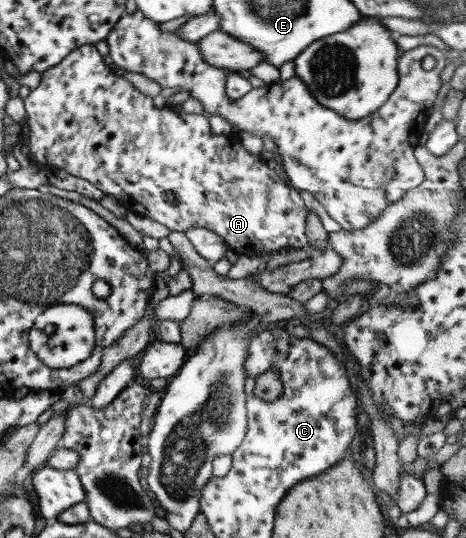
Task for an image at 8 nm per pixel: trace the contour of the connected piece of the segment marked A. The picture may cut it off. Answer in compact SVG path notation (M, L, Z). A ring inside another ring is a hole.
M84 44L69 52L58 64L51 66L44 72L40 73L39 84L34 89L29 90L29 94L22 100L25 110L21 140L28 145L30 151L30 162L32 166L36 166L38 170L60 169L68 172L75 177L80 177L94 185L103 195L115 197L116 200L122 198L130 204L130 207L138 214L149 220L154 220L158 224L166 226L170 231L184 233L188 228L206 228L220 236L225 244L237 255L258 256L262 254L272 253L273 251L284 249L300 249L307 246L305 238L305 219L310 212L303 201L300 199L299 191L285 185L280 176L276 174L274 169L266 165L266 157L253 155L246 152L246 149L238 140L230 139L227 135L215 134L210 130L208 120L204 114L183 113L178 109L172 108L156 108L152 105L152 99L148 95L141 94L134 86L123 77L118 77L112 72L102 56L93 47L92 44ZM164 190L170 190L177 200L176 205L164 202Z

